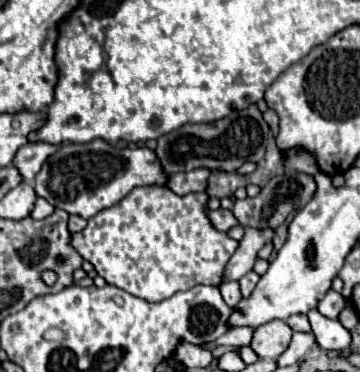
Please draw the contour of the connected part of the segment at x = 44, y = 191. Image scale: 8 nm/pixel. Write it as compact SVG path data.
M94 140L88 144L62 144L36 174L34 190L54 208L88 220L100 210L122 200L136 186L164 186L166 180L168 176L162 170L156 154L146 146L116 148L104 140Z

